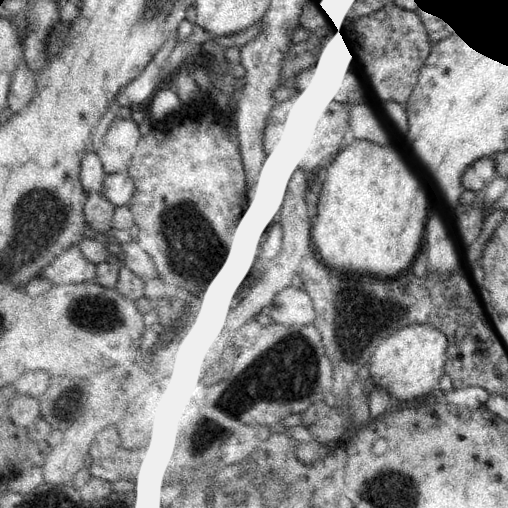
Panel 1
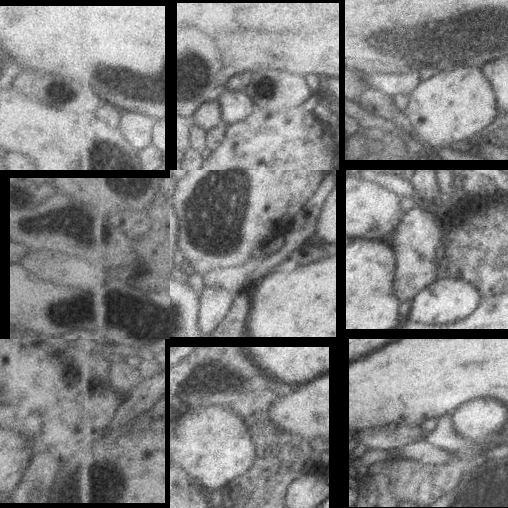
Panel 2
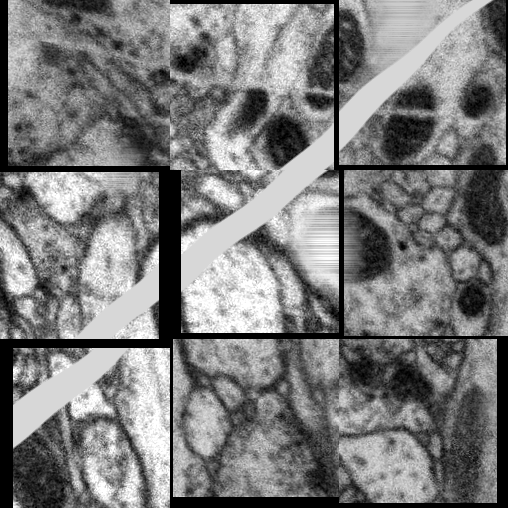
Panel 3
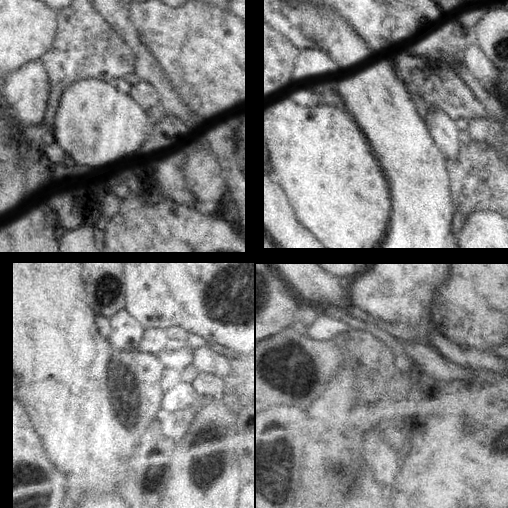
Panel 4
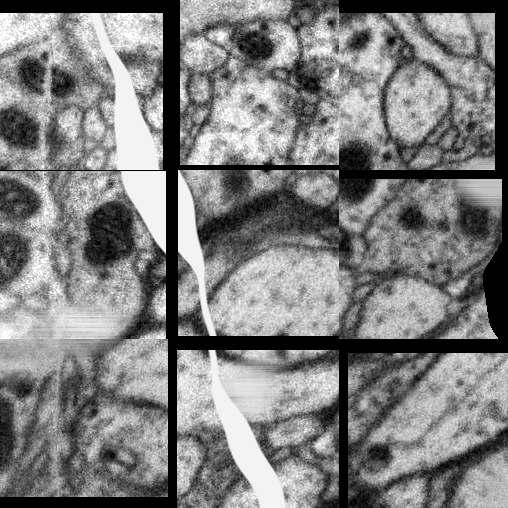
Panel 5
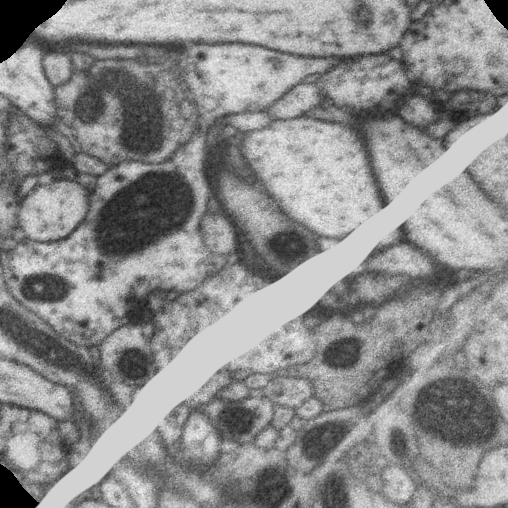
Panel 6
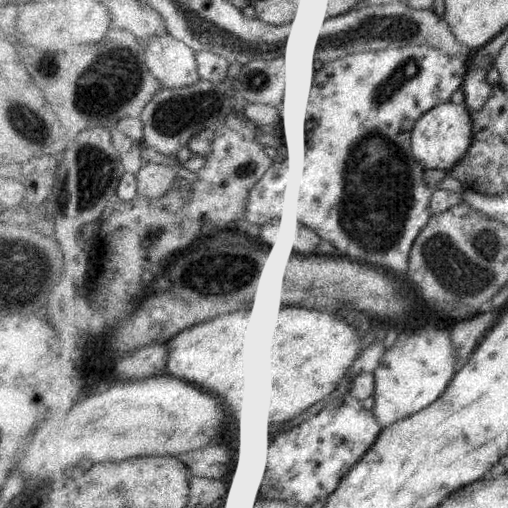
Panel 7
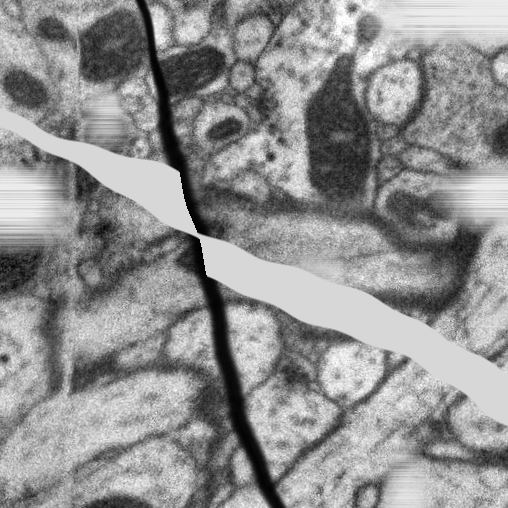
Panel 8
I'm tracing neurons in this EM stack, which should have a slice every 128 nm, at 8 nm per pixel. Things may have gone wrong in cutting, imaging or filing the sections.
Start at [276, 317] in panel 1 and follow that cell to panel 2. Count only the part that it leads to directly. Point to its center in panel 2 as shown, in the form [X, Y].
[216, 304]

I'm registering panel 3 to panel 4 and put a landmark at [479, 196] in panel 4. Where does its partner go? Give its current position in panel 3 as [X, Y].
[51, 225]

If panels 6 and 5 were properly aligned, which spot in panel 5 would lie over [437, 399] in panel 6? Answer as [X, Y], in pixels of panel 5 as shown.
[15, 252]

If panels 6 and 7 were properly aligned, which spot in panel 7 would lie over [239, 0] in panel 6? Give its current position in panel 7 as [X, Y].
[474, 420]

